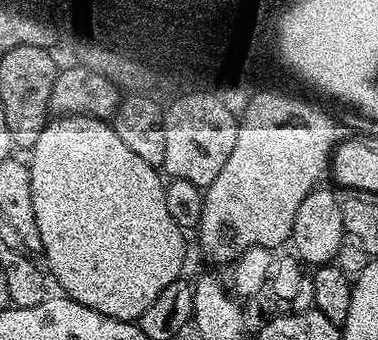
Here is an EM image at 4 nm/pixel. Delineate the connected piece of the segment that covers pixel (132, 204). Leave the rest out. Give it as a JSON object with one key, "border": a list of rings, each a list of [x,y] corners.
{"border":[[[60,116],[51,119],[44,126],[40,138],[36,138],[34,147],[29,149],[28,163],[32,178],[32,210],[36,210],[36,226],[40,230],[40,242],[42,243],[41,255],[46,256],[47,265],[45,264],[45,267],[48,269],[49,275],[53,279],[55,276],[59,286],[63,288],[59,289],[69,299],[80,302],[80,306],[88,306],[88,310],[96,310],[108,318],[137,322],[144,314],[144,310],[148,310],[148,306],[152,306],[152,302],[156,302],[160,290],[164,290],[164,286],[168,286],[173,280],[177,280],[183,275],[182,267],[186,264],[186,240],[182,237],[185,236],[184,230],[180,226],[176,226],[176,222],[172,222],[172,214],[168,214],[168,202],[164,202],[166,184],[159,169],[144,162],[144,158],[139,158],[117,136],[113,123],[98,120],[94,116]]]}

